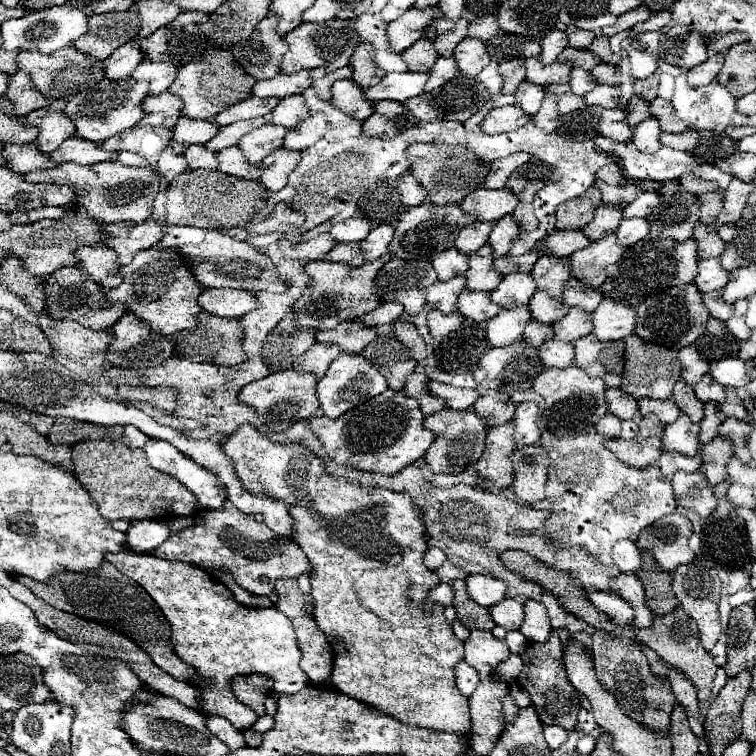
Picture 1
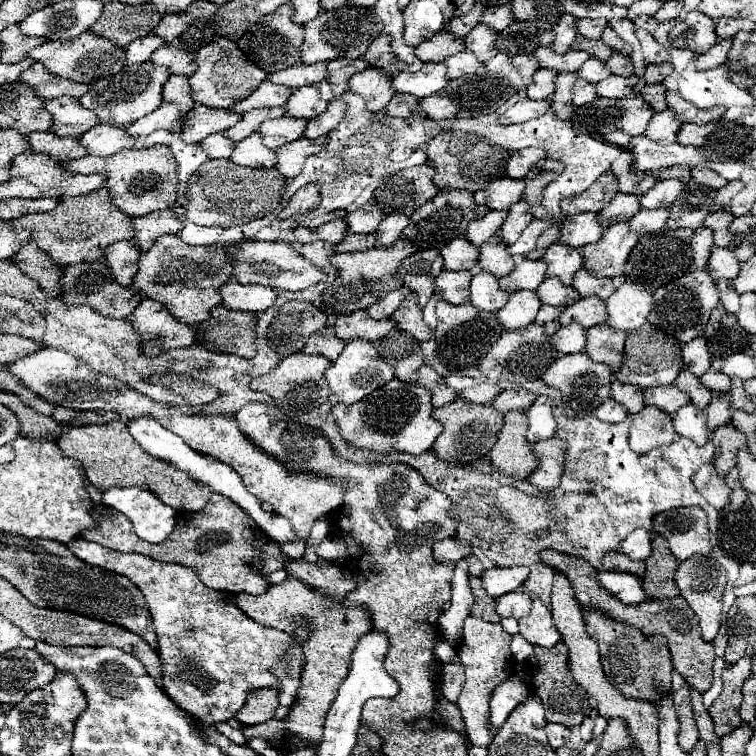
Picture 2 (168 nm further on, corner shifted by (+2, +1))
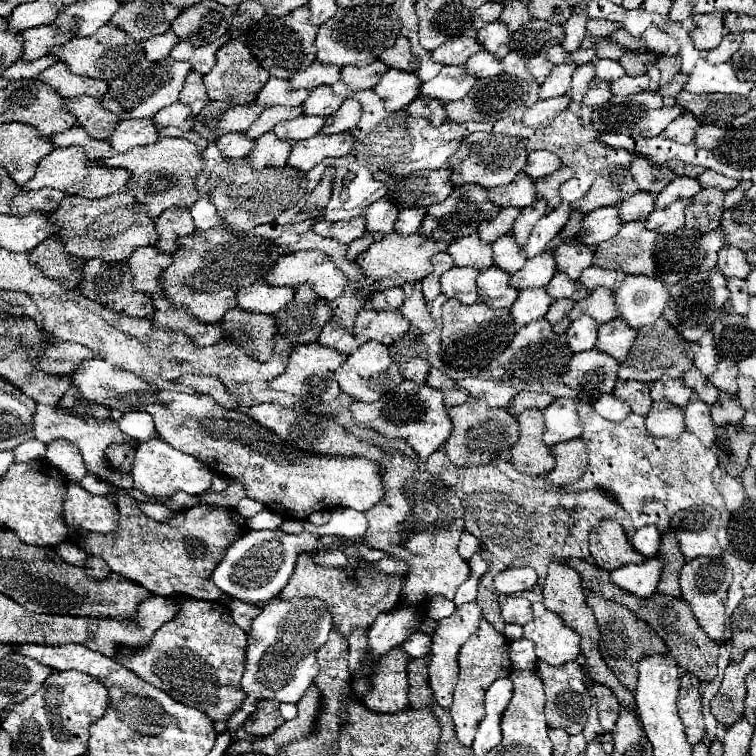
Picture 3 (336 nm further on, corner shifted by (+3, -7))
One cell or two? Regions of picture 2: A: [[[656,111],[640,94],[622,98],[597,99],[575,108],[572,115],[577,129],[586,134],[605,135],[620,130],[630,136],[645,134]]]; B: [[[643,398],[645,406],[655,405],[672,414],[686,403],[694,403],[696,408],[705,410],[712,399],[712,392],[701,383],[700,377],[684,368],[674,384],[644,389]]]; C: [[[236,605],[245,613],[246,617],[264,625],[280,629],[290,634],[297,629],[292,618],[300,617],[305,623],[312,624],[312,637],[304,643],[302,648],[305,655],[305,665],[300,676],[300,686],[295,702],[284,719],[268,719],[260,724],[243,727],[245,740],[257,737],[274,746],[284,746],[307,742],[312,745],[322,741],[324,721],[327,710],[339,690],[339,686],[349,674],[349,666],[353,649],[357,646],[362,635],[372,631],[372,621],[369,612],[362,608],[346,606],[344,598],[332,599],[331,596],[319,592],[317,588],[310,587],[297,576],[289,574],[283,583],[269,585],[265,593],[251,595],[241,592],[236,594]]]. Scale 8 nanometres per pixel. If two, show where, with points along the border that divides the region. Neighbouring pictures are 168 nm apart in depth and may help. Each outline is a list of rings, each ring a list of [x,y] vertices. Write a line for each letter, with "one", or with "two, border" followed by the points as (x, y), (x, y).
A: one
B: two, border (673, 384), (689, 398), (690, 402)
C: one

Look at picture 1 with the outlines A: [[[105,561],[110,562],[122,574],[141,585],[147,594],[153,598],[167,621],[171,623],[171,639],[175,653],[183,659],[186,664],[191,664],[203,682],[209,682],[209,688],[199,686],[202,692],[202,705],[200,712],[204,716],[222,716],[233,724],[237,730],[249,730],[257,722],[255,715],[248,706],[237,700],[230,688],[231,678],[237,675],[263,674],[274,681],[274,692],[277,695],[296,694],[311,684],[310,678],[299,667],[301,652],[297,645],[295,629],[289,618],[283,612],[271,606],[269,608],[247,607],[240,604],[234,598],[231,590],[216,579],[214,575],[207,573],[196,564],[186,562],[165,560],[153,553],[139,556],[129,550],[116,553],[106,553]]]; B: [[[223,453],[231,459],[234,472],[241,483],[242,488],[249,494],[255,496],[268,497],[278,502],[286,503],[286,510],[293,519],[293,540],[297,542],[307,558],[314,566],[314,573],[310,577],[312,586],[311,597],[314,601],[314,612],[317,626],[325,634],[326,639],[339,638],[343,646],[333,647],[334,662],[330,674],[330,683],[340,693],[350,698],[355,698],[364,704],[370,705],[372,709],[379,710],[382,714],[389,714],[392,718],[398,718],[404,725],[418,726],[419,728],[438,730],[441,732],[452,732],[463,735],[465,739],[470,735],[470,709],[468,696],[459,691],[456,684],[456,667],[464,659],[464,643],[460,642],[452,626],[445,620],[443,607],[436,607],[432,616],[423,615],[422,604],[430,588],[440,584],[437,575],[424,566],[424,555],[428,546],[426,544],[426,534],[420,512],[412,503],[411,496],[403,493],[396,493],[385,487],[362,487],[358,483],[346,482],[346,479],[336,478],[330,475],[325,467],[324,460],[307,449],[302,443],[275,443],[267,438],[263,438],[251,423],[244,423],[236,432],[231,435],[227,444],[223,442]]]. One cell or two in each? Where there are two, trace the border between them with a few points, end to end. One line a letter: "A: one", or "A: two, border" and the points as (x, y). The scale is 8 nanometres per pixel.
A: one
B: one

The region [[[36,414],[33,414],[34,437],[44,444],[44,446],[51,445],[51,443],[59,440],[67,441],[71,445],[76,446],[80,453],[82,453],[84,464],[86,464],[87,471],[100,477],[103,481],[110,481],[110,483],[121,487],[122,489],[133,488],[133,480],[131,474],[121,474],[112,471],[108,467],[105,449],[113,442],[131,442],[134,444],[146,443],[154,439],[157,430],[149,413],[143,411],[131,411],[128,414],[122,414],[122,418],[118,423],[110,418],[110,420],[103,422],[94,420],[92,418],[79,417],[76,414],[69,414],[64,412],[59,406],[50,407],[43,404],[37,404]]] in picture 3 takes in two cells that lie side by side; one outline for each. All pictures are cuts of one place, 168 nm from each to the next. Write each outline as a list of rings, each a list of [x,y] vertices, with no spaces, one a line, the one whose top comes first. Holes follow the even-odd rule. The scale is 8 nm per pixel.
[[[36,403],[36,407],[36,414],[33,414],[33,439],[40,441],[44,446],[51,445],[51,443],[59,440],[67,441],[71,445],[76,446],[80,453],[82,453],[84,464],[86,464],[89,473],[100,477],[103,481],[110,481],[110,483],[122,489],[133,488],[131,474],[117,473],[116,471],[112,471],[112,468],[107,465],[105,449],[109,445],[112,445],[113,442],[133,443],[133,439],[129,439],[124,433],[120,432],[119,425],[112,418],[103,422],[92,418],[79,417],[76,414],[69,414],[60,409],[59,406],[50,407]]]
[[[131,411],[131,413],[122,414],[122,418],[117,424],[120,432],[129,439],[133,439],[134,444],[146,443],[154,439],[157,434],[152,416],[143,411]]]

